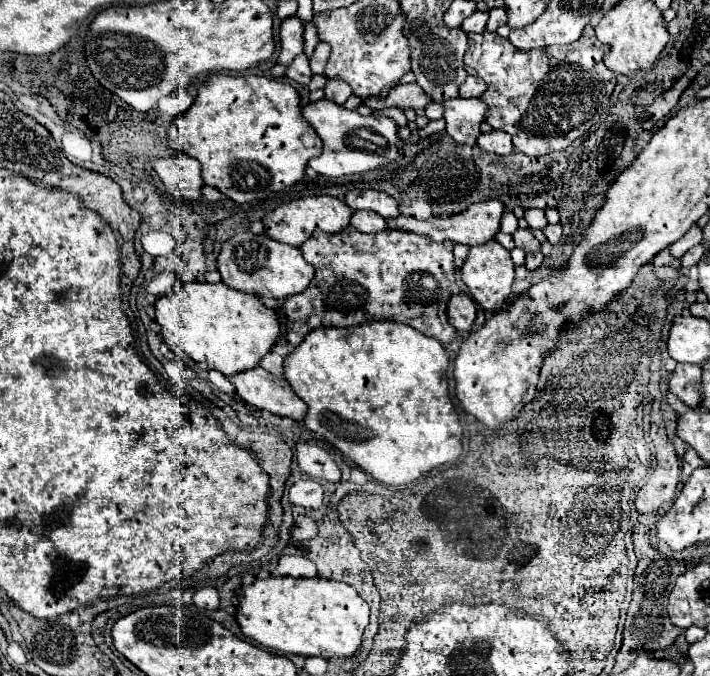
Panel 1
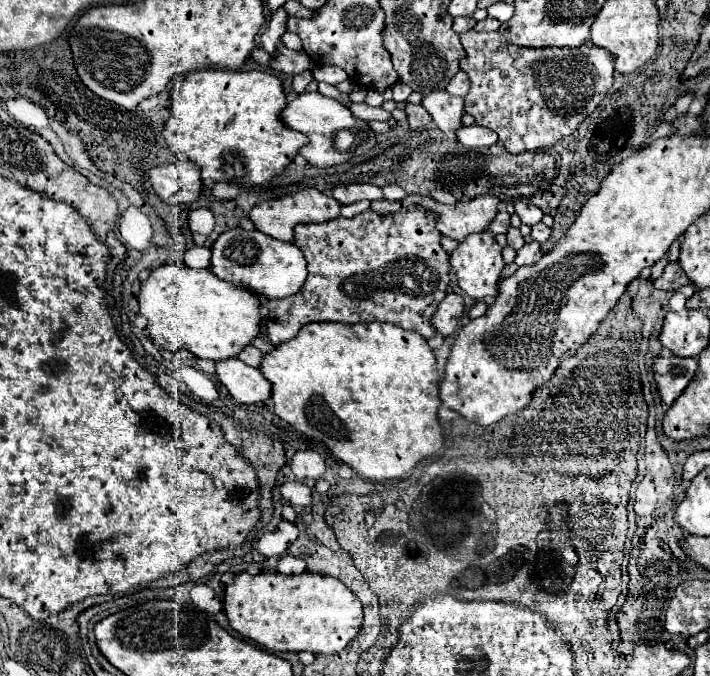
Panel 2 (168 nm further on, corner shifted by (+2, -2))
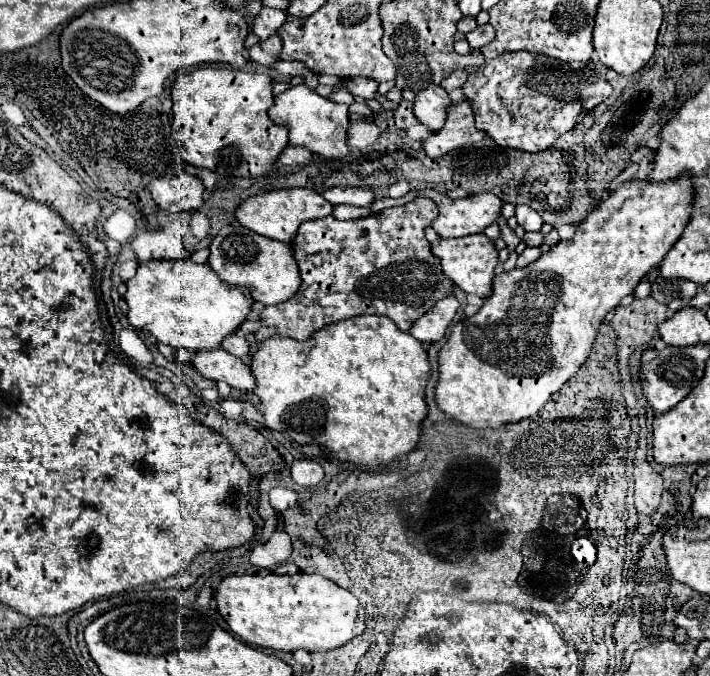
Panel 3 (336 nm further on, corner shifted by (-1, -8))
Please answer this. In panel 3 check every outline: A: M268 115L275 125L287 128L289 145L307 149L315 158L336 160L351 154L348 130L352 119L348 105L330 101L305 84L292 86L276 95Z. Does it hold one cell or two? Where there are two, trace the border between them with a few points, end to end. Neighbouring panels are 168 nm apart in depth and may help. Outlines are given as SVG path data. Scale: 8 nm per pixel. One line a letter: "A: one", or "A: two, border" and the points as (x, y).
A: one

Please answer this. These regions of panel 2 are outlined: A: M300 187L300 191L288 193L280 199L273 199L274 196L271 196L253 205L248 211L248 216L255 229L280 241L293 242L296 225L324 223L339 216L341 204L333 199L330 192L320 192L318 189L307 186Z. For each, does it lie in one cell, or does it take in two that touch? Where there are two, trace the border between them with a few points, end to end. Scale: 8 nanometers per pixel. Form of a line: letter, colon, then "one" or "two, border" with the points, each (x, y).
A: one

